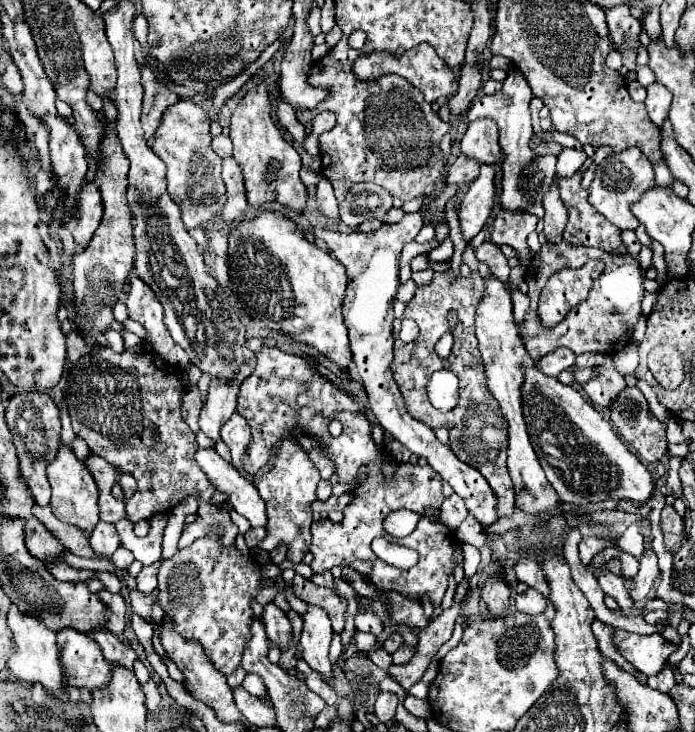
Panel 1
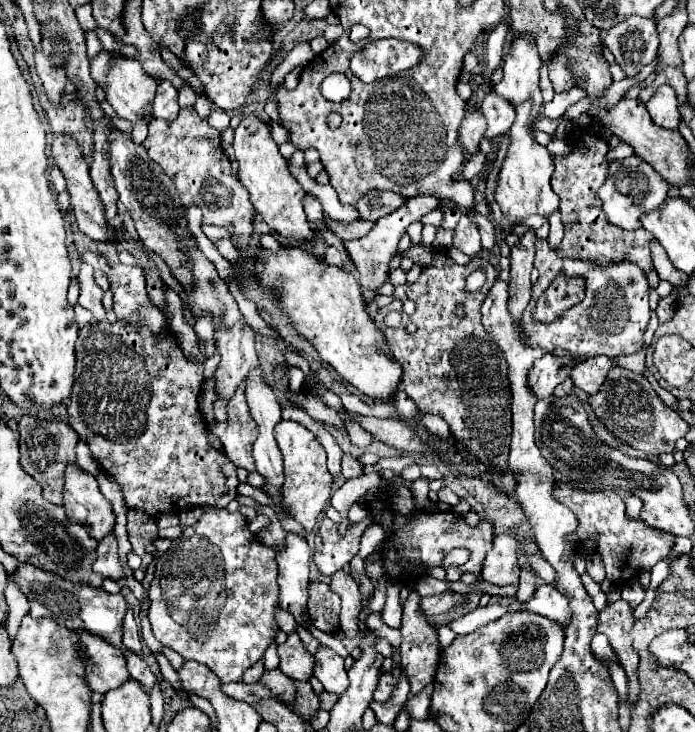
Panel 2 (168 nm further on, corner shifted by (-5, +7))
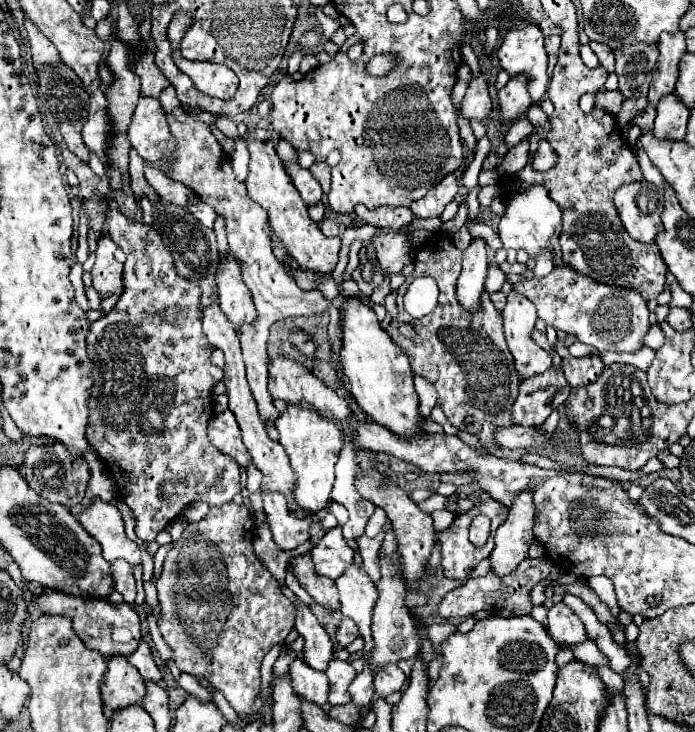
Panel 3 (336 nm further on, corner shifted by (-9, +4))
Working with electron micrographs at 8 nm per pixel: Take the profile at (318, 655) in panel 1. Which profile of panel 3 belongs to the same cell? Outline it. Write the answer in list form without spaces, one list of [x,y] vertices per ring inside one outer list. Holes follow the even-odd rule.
[[[330,660],[326,676],[330,680],[330,696],[328,702],[332,706],[336,704],[348,704],[350,702],[350,694],[348,694],[348,684],[352,682],[352,678],[356,676],[354,668],[350,666],[350,662],[342,662],[342,660]]]

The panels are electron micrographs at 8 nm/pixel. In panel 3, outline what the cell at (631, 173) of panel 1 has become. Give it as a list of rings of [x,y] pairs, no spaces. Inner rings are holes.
[[[648,180],[622,184],[614,194],[614,206],[626,232],[640,242],[654,242],[662,230],[660,214],[664,208],[664,192]]]

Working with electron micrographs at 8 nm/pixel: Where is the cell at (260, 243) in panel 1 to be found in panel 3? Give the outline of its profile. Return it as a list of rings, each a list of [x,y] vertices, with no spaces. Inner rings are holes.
[[[346,296],[340,308],[342,316],[342,350],[340,364],[344,380],[350,386],[350,394],[356,398],[360,408],[378,424],[390,428],[396,434],[412,436],[420,432],[418,394],[414,390],[414,374],[408,358],[402,358],[402,350],[382,330],[374,310],[360,302],[360,298]]]

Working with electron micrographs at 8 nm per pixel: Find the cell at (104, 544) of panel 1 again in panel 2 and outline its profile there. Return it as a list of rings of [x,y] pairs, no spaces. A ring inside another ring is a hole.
[[[108,535],[106,539],[100,541],[98,549],[96,549],[96,563],[94,563],[94,571],[100,573],[106,579],[112,579],[120,585],[124,585],[126,581],[126,573],[122,569],[120,557],[118,557],[118,545],[116,545],[116,537]]]

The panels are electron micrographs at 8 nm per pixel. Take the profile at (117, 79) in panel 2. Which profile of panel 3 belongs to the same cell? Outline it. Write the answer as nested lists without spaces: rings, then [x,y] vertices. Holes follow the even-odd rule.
[[[140,96],[132,122],[128,126],[128,140],[136,152],[160,168],[164,152],[172,152],[176,142],[170,134],[166,114],[158,100]]]

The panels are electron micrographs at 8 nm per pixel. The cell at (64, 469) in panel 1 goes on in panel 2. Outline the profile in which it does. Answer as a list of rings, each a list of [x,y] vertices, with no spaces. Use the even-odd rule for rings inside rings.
[[[78,465],[66,467],[64,509],[74,523],[86,527],[94,539],[104,539],[112,533],[116,517],[110,501],[100,493],[98,481],[84,473]]]

